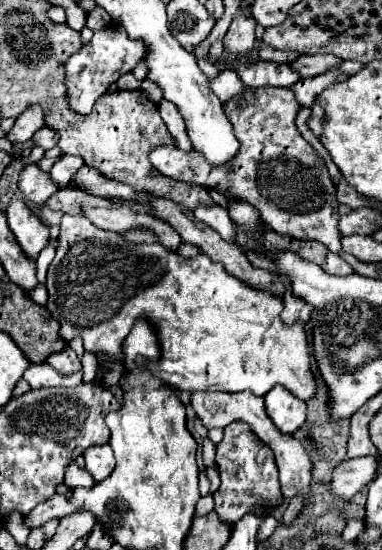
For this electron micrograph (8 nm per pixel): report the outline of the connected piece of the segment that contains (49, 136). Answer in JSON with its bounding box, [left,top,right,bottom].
[31,127,59,149]

